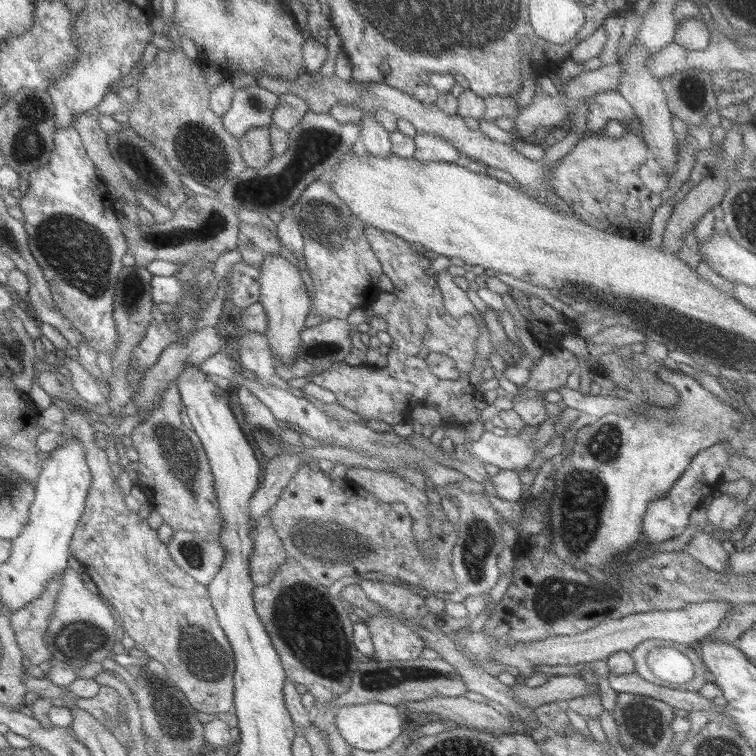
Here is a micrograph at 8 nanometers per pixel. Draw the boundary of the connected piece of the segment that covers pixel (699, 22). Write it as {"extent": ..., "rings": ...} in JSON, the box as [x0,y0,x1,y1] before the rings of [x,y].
{"extent":[673,11,710,51],"rings":[[[692,11],[688,17],[677,22],[673,43],[686,48],[686,50],[700,51],[708,47],[709,40],[710,32],[703,13]]]}

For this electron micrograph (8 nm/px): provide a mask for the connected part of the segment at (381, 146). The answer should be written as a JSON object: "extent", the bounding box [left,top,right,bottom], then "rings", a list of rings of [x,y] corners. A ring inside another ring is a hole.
{"extent":[357,113,391,158],"rings":[[[371,113],[361,120],[360,138],[357,147],[363,153],[376,156],[376,158],[386,158],[391,154],[391,138],[388,132]]]}

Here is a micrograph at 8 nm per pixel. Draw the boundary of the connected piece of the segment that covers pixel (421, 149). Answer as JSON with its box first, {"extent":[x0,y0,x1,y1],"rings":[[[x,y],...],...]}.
{"extent":[413,134,459,163],"rings":[[[417,134],[413,139],[415,140],[413,159],[416,162],[456,163],[459,158],[459,150],[456,150],[456,146],[436,134]]]}

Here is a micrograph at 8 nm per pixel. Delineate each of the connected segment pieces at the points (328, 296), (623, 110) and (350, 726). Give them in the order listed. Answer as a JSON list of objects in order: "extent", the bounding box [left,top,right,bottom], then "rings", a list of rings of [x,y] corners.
[{"extent":[292,181,383,320],"rings":[[[329,181],[310,183],[292,209],[303,237],[302,258],[316,288],[315,294],[312,295],[312,313],[327,316],[329,319],[346,320],[354,309],[365,310],[371,307],[382,293],[379,280],[383,271],[365,238],[364,223],[340,200]]]},{"extent":[587,90,637,136],"rings":[[[614,90],[601,92],[596,94],[588,105],[587,131],[589,134],[602,136],[605,124],[612,119],[634,128],[637,122],[635,117],[632,105],[618,92]]]},{"extent":[334,702,405,752],"rings":[[[368,702],[342,706],[334,710],[335,726],[344,741],[351,747],[365,752],[379,752],[386,749],[396,738],[405,734],[404,712],[401,707],[383,702]]]}]

